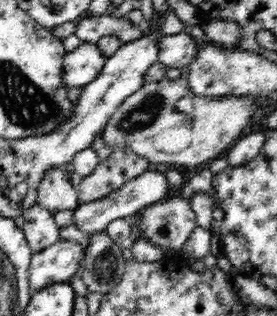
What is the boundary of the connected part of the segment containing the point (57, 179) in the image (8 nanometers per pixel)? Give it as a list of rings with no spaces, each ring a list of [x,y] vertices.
[[[63,168],[51,169],[42,178],[37,189],[37,204],[41,204],[53,215],[59,211],[77,209],[77,188],[70,183],[70,173]]]

